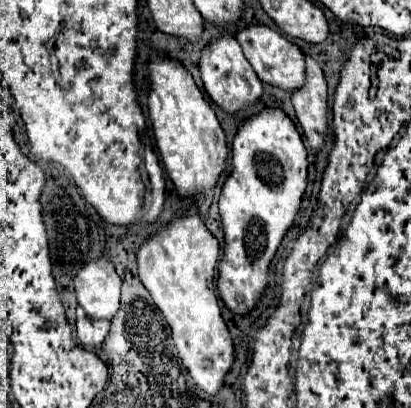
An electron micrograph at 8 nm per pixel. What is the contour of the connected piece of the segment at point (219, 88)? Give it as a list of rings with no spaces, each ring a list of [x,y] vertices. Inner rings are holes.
[[[222,35],[222,37],[214,39],[202,51],[200,75],[202,75],[204,89],[210,95],[210,99],[226,113],[236,113],[236,111],[242,111],[242,109],[254,105],[260,99],[262,91],[264,91],[260,79],[256,79],[256,73],[252,73],[250,63],[242,55],[242,47],[230,35]]]

